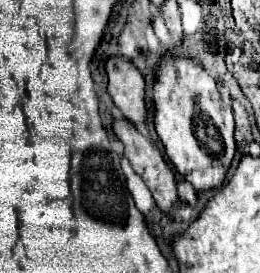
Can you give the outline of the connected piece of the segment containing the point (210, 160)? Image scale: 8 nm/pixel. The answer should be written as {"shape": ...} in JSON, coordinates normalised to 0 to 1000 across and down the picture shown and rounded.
{"shape":[[[619,205],[604,249],[596,249],[596,308],[588,308],[588,396],[596,396],[596,484],[627,513],[635,564],[673,608],[673,623],[727,659],[758,703],[842,689],[865,659],[865,637],[888,608],[896,564],[904,564],[904,513],[896,513],[896,403],[865,396],[850,381],[850,344],[835,330],[827,286],[781,256],[765,227],[742,212],[704,205]]]}

